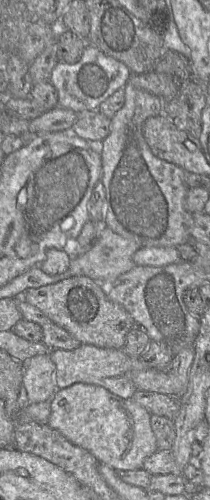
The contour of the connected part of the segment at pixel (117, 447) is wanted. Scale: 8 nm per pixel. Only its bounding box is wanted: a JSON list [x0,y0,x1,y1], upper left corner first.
[47,383,158,471]

